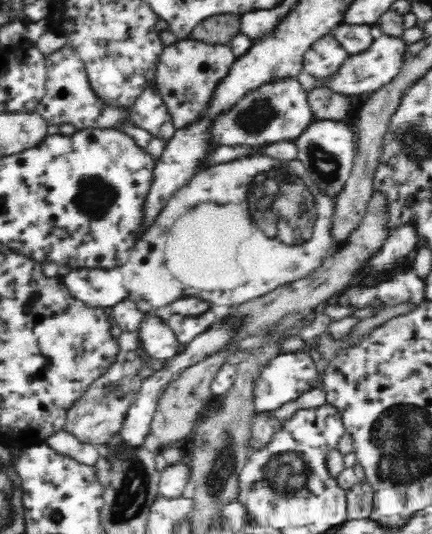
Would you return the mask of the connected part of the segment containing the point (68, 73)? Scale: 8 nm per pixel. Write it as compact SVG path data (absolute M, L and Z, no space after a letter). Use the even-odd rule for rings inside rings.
M60 46L56 53L46 56L45 69L47 69L46 90L43 98L35 106L35 112L39 113L46 121L48 126L60 126L63 124L73 124L76 130L83 130L88 128L96 129L117 129L123 122L136 126L132 122L133 109L129 106L113 106L107 104L102 98L99 98L88 80L84 62L79 58L77 52L71 50L69 46Z

